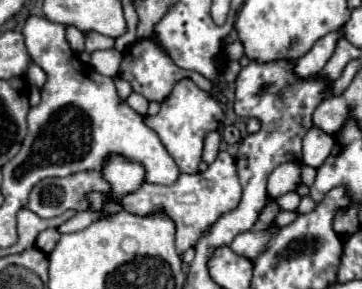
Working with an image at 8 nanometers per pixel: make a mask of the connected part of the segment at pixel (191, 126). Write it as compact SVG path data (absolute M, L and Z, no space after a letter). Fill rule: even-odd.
M182 79L174 85L170 95L162 101L158 115L154 117L146 115L146 125L154 129L156 135L162 139L162 145L176 161L180 173L198 173L198 163L202 161L204 137L210 131L220 129L222 119L224 119L224 111L218 105L218 101L210 93L198 89L190 79Z

